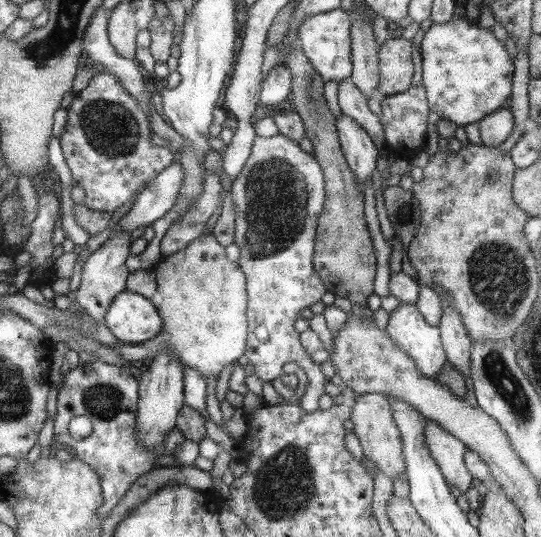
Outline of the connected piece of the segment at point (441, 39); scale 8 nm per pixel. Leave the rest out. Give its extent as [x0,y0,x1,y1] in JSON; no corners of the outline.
[421,16,514,126]

